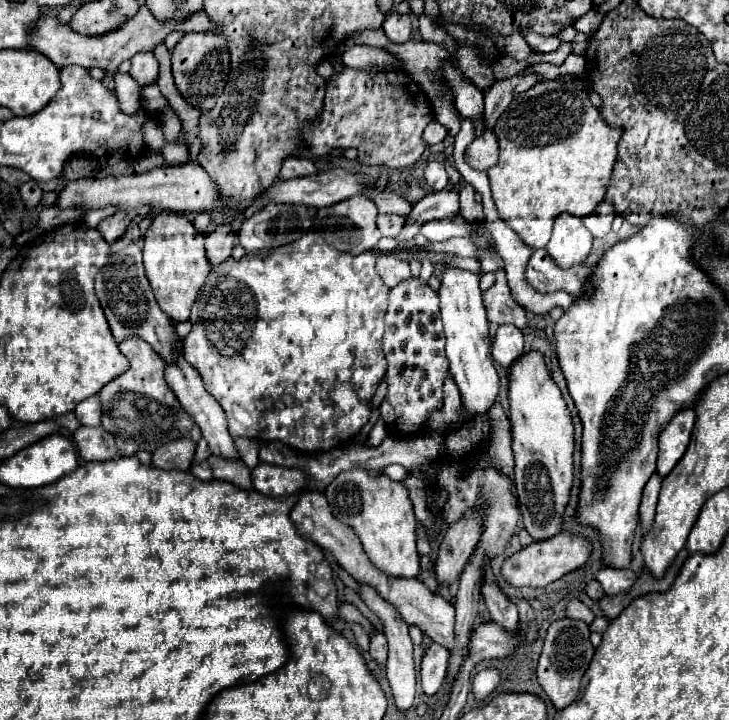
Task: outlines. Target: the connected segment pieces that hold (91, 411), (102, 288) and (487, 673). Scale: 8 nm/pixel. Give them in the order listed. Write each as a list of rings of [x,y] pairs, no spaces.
[[[92,395],[86,401],[78,403],[76,407],[76,417],[82,425],[100,425],[102,421],[102,409],[100,409],[100,397]]]
[[[136,263],[136,267],[106,267],[100,275],[102,277],[98,279],[98,283],[94,283],[94,289],[114,339],[120,343],[136,335],[150,343],[150,347],[166,363],[176,363],[176,353],[182,353],[182,339],[174,329],[174,319],[168,317],[156,303],[142,263]]]
[[[482,669],[472,681],[472,693],[474,693],[476,701],[484,701],[488,695],[492,695],[496,691],[498,685],[500,685],[500,671]]]

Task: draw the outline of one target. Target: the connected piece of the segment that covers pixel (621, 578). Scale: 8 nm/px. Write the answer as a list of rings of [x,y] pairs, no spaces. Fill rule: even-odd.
[[[602,567],[594,573],[594,579],[604,587],[606,595],[616,595],[622,591],[628,591],[634,581],[636,573],[632,569],[614,569],[614,567]]]

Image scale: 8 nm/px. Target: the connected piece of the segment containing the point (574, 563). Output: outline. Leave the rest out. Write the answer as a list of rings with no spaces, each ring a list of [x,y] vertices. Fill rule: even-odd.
[[[560,533],[546,541],[536,541],[528,545],[526,549],[514,553],[502,567],[502,577],[506,583],[512,583],[516,587],[536,587],[542,589],[550,585],[552,581],[558,581],[562,575],[568,575],[580,567],[586,565],[588,557],[592,553],[592,545],[584,535],[576,533]]]

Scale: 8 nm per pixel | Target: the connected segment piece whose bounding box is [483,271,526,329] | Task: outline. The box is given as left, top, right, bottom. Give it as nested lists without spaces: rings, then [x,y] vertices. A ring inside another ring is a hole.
[[[502,271],[496,273],[496,285],[483,292],[486,317],[490,323],[512,323],[518,329],[526,327],[524,309],[510,297],[510,289],[506,285],[506,275]],[[504,293],[504,295],[500,295]]]

